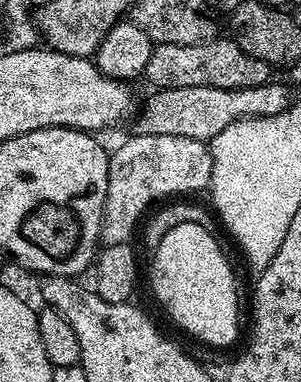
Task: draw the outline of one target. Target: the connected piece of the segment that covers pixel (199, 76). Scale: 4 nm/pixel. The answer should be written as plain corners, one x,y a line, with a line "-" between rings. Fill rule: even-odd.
217,37
207,43
198,45
155,44
150,53
150,61
146,61
143,73
156,89
165,87
185,87
186,85
210,85
214,89
246,89
257,87
273,78
274,69
266,61
258,61
258,57
250,57
231,38

